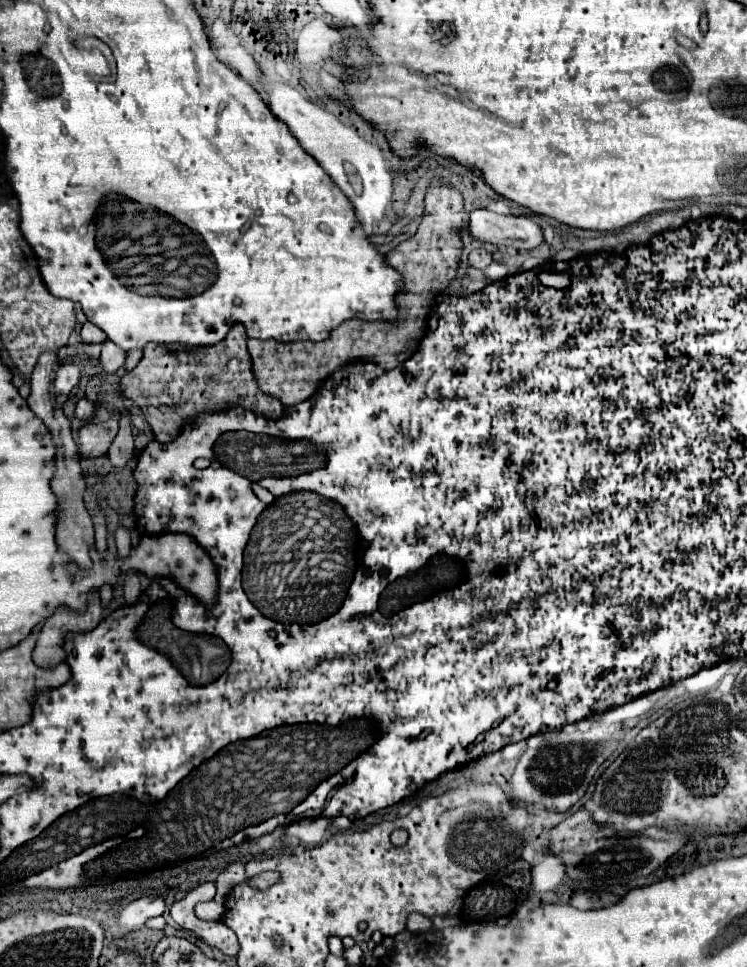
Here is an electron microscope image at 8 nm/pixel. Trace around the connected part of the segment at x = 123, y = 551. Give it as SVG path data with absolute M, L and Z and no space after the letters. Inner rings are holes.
M119 528L115 532L115 546L117 546L117 554L121 558L127 558L129 552L131 552L131 530Z

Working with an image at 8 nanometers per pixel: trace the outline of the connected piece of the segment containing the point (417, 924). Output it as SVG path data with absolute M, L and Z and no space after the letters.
M413 914L413 918L409 918L407 930L409 932L427 932L427 930L431 930L431 920L421 918L421 914Z

